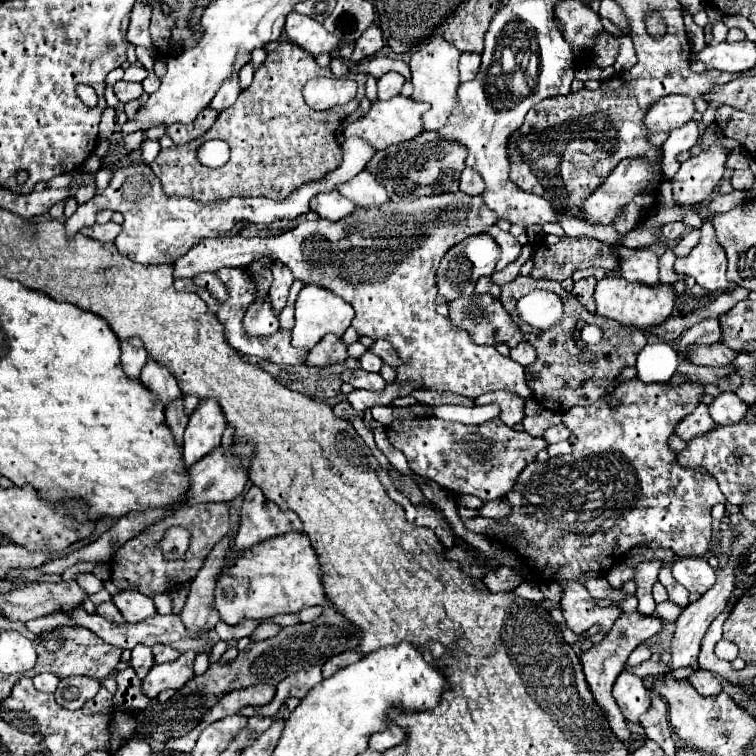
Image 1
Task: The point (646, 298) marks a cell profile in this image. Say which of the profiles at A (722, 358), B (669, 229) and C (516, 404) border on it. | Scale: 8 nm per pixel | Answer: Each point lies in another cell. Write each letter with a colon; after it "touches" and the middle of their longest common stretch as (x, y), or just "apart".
A: apart
B: apart
C: apart

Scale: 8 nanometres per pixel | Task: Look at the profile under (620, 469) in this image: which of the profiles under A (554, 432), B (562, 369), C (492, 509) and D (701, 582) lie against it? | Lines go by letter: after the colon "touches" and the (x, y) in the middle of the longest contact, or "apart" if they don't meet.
A: touches (567, 427)
B: touches (584, 405)
C: touches (509, 509)
D: touches (693, 556)

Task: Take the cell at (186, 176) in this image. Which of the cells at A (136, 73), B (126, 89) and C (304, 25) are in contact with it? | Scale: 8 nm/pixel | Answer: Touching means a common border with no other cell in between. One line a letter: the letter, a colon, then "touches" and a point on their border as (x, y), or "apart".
A: apart
B: apart
C: touches (301, 48)

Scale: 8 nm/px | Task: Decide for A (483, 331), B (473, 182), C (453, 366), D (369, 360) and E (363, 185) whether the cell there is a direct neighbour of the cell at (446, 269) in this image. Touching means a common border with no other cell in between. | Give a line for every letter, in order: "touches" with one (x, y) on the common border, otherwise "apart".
A: touches (460, 296)
B: apart
C: touches (448, 250)
D: apart
E: apart

